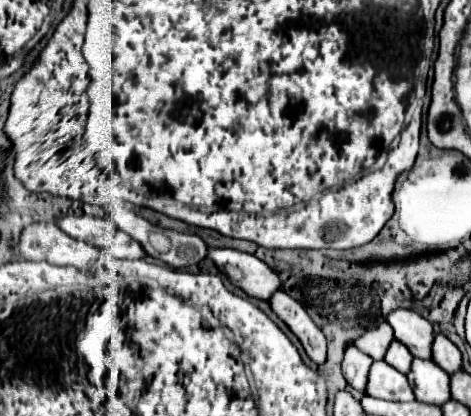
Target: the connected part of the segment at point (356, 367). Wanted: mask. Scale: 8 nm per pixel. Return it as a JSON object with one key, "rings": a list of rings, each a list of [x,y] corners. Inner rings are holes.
{"rings":[[[348,347],[344,353],[344,361],[342,361],[342,373],[346,377],[346,381],[360,393],[366,391],[366,379],[368,379],[368,371],[370,371],[372,359],[366,357],[362,351],[358,351],[358,347]]]}

